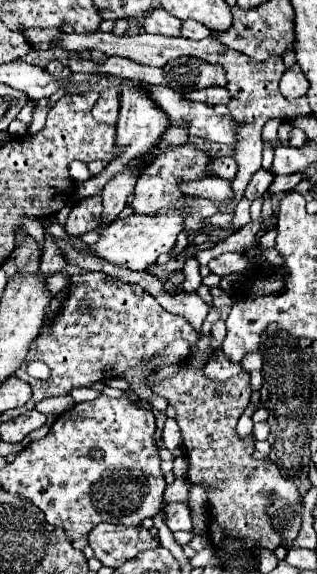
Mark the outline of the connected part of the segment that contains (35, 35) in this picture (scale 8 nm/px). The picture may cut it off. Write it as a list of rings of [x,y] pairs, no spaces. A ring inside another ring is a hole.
[[[27,29],[23,35],[35,49],[49,49],[49,41],[59,37],[59,29]]]

